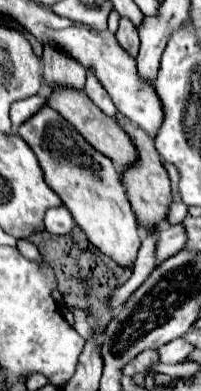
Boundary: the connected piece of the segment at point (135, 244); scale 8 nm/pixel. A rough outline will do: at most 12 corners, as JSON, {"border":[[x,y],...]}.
{"border":[[49,106],[17,134],[87,240],[131,268],[123,170]]}

